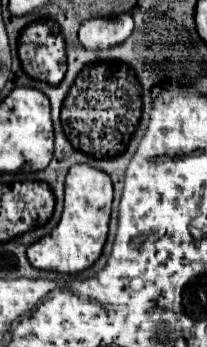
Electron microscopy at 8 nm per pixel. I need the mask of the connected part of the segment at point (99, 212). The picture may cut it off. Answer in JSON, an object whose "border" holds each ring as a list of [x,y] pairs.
{"border":[[[74,164],[66,176],[66,198],[64,212],[58,226],[28,246],[28,260],[40,270],[58,270],[66,274],[76,274],[90,268],[102,254],[102,246],[108,234],[112,206],[112,180],[104,170],[88,164]]]}

